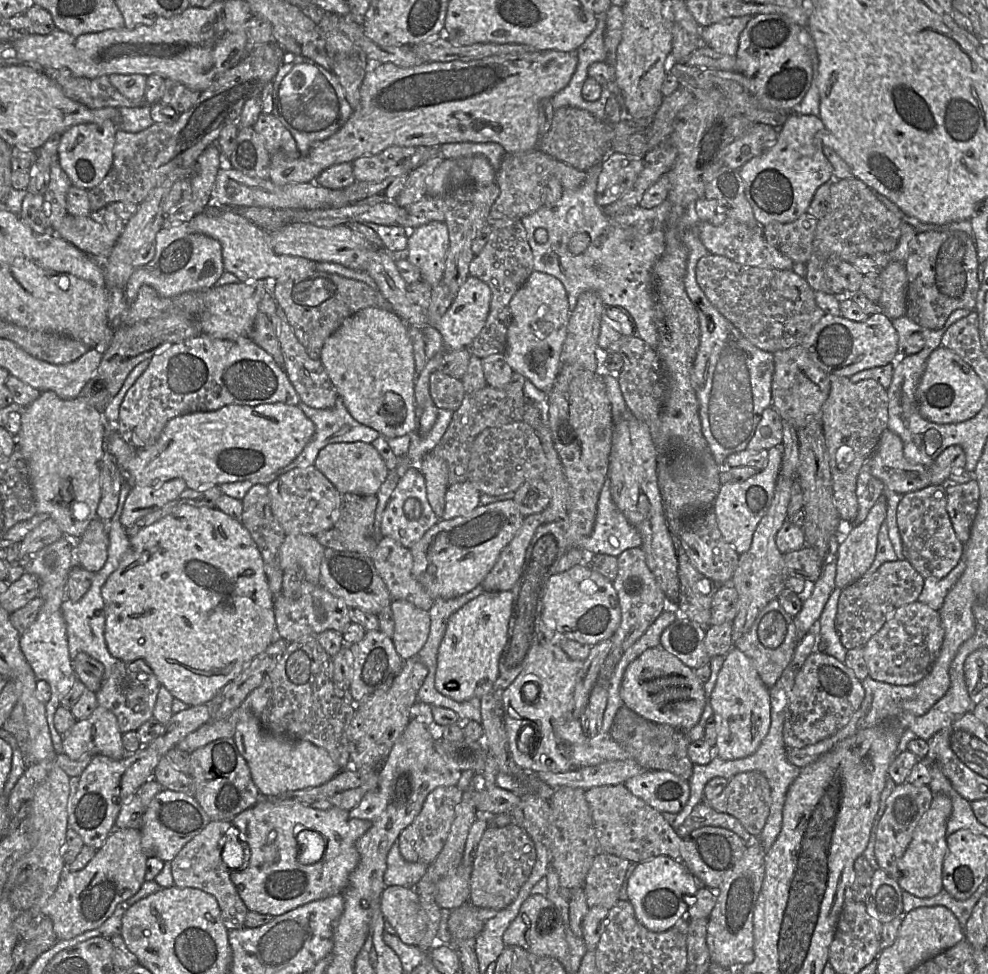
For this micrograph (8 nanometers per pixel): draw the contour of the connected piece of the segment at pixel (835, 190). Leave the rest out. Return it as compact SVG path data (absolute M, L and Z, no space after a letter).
M856 177L831 181L828 208L825 215L817 221L812 254L806 263L804 278L814 291L831 292L824 278L824 266L831 254L838 254L842 260L852 262L858 257L872 256L877 252L889 252L896 248L901 235L902 222L877 199L875 193Z

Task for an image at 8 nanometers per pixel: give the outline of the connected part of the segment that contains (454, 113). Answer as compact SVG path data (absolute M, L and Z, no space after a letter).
M532 51L521 54L507 54L500 56L489 56L471 61L449 61L449 62L428 62L414 67L400 67L393 63L375 63L366 72L365 77L360 87L360 103L353 110L350 118L346 123L329 138L316 142L312 145L306 155L300 155L298 158L291 158L287 154L279 151L275 152L270 157L270 175L269 179L276 185L299 184L314 182L315 179L324 170L333 165L341 163L352 163L362 157L371 157L379 154L383 150L391 146L412 147L440 147L447 143L472 142L472 143L498 143L505 149L506 153L527 152L537 148L539 140L539 103L544 99L551 99L555 94L565 88L571 80L573 73L576 70L578 57L576 51Z

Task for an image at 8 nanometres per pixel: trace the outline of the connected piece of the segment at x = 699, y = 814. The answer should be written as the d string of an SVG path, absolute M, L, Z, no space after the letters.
M703 801L698 803L685 821L674 830L683 839L692 831L704 826L722 827L731 830L746 844L752 844L753 839L756 838L749 834L735 817L727 813L718 812Z

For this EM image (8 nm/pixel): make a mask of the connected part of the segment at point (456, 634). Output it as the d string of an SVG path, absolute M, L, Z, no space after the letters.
M511 591L483 592L453 613L441 641L435 672L435 688L457 702L480 698L498 677L498 662L507 640L512 612Z

